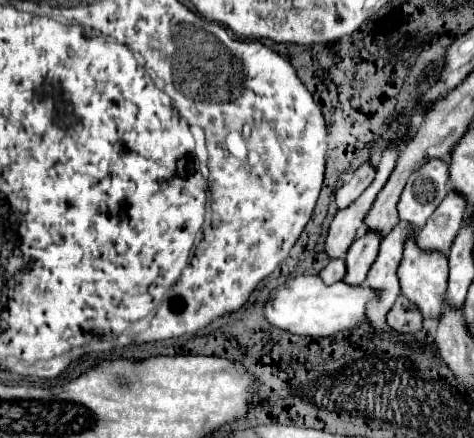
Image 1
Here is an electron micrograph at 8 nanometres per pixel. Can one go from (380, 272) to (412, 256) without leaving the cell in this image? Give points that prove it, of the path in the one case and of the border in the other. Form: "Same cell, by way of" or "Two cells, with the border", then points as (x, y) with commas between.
Two cells, with the border (400, 294), (401, 288), (397, 269), (399, 268), (400, 260), (403, 258), (404, 242), (413, 236)

